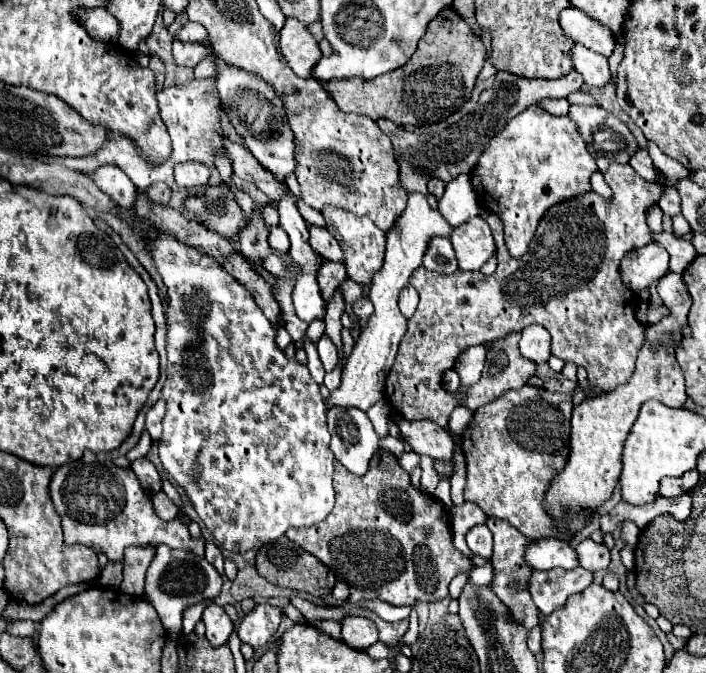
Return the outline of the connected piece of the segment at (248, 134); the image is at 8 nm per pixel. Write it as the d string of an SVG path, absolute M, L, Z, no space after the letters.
M212 52L212 56L216 56L216 60L218 60L218 74L216 74L216 86L218 86L218 92L220 92L220 98L224 100L224 104L226 104L226 114L228 114L228 118L230 118L230 122L232 122L232 126L238 130L238 134L240 136L244 136L244 140L246 140L246 146L248 146L248 150L256 156L256 160L266 168L266 170L270 170L270 172L274 172L276 176L278 176L278 180L284 180L284 176L288 174L288 172L294 172L294 134L290 132L290 128L288 128L288 124L286 124L286 110L284 110L284 104L282 104L282 100L278 100L278 96L274 96L274 90L264 82L264 80L258 80L256 76L250 76L250 72L242 72L240 68L234 68L234 66L226 66L226 62L222 60L222 58L218 58L218 54L216 52Z

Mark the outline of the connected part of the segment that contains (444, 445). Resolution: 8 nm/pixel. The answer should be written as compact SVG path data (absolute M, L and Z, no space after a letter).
M398 416L394 420L398 422L400 432L410 442L416 454L426 454L434 460L450 460L454 456L456 444L454 444L454 438L446 432L446 428L430 420L410 422Z

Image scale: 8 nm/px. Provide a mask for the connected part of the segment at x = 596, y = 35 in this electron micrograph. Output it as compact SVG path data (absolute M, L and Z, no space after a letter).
M566 8L560 14L560 26L566 36L602 56L610 56L616 46L614 32L578 8Z

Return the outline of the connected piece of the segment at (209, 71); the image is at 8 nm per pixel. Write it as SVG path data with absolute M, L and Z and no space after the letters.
M210 58L210 60L202 60L202 62L194 68L194 74L196 74L198 78L214 76L214 74L216 74L216 64L214 64L214 60L212 60L212 58Z

